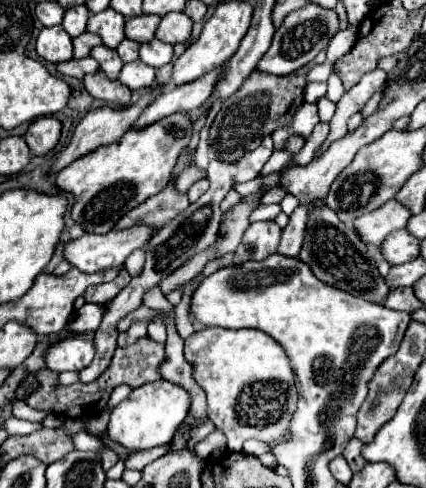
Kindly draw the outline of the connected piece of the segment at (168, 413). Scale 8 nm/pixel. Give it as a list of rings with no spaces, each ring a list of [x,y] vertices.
[[[171,381],[145,383],[137,389],[133,389],[129,393],[129,397],[111,411],[107,435],[111,437],[111,441],[119,443],[121,447],[125,447],[133,453],[153,449],[159,445],[167,445],[173,439],[177,427],[183,423],[189,407],[191,407],[191,397],[179,385],[175,385]]]

